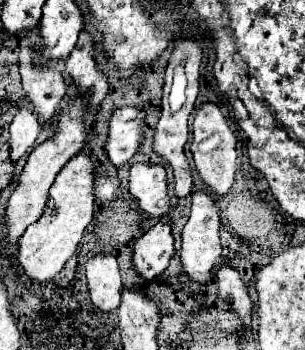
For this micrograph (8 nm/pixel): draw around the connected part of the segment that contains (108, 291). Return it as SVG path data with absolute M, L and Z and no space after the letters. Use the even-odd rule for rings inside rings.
M99 253L87 261L87 281L91 301L105 313L119 307L121 301L121 269L117 257L111 253Z

